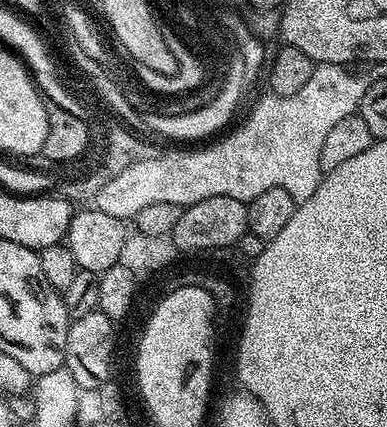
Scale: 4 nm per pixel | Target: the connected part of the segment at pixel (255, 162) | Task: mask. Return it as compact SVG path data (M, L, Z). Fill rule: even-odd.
M319 64L309 82L305 82L305 86L297 90L297 94L268 94L269 96L261 97L256 102L255 109L248 114L247 121L236 132L228 131L224 140L219 140L216 144L211 142L206 146L192 147L192 152L171 152L168 156L160 154L148 161L126 167L96 193L93 197L94 207L105 214L113 214L113 218L127 222L154 203L169 202L186 206L218 196L250 202L257 198L257 194L265 194L265 190L274 188L285 190L297 202L308 200L325 175L321 166L321 146L325 137L329 130L333 130L333 126L337 126L337 122L341 122L341 118L356 115L361 98L365 98L368 81L354 76L351 71L350 67L342 64Z

